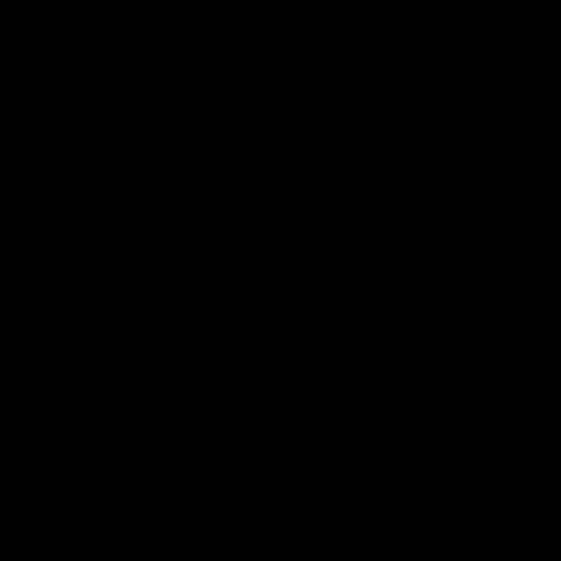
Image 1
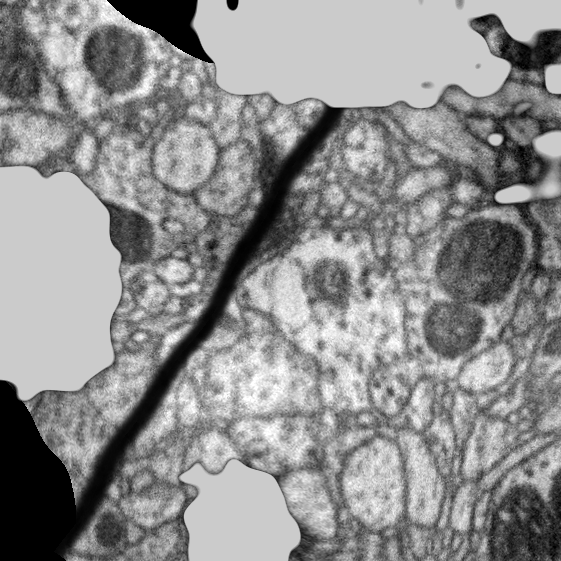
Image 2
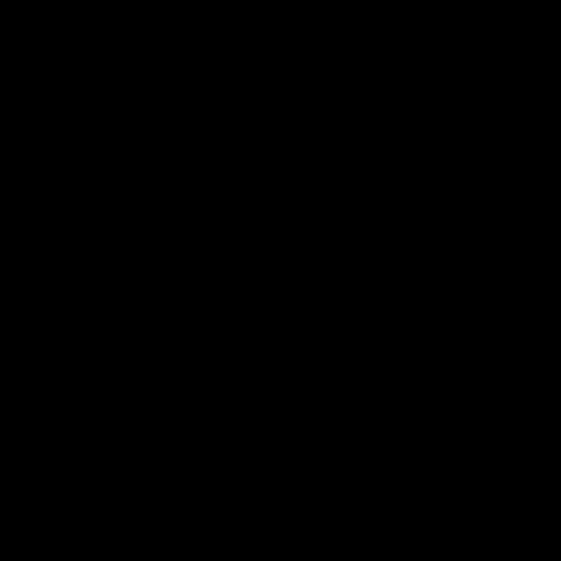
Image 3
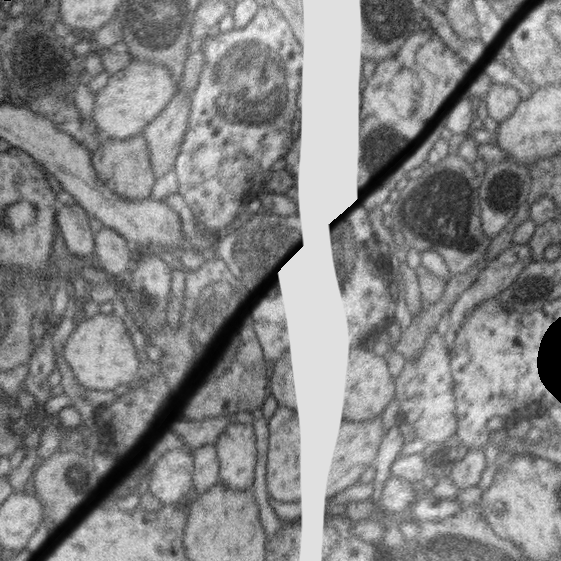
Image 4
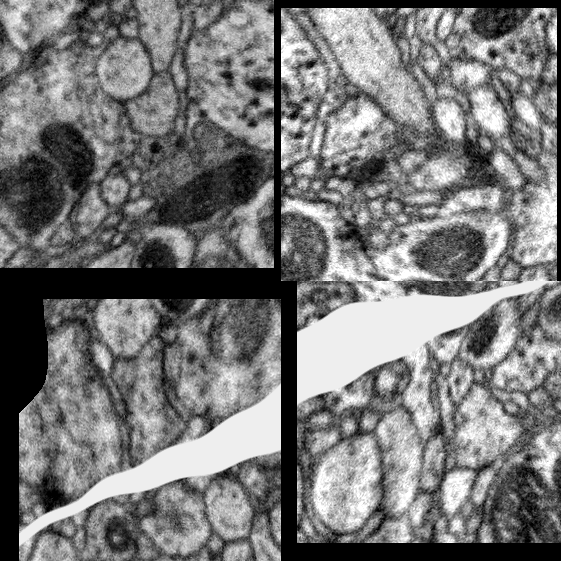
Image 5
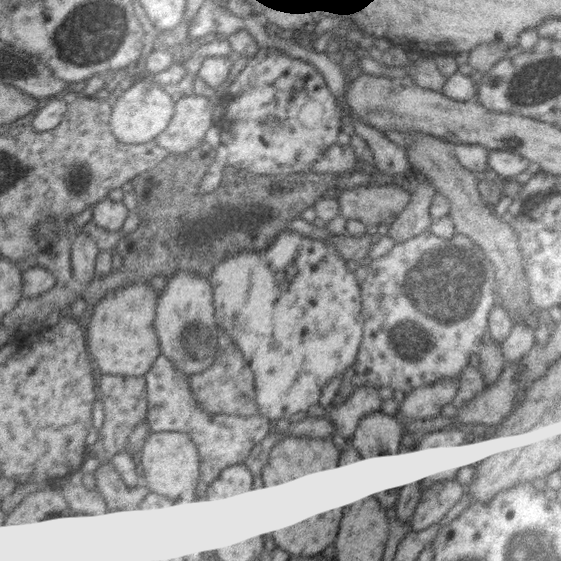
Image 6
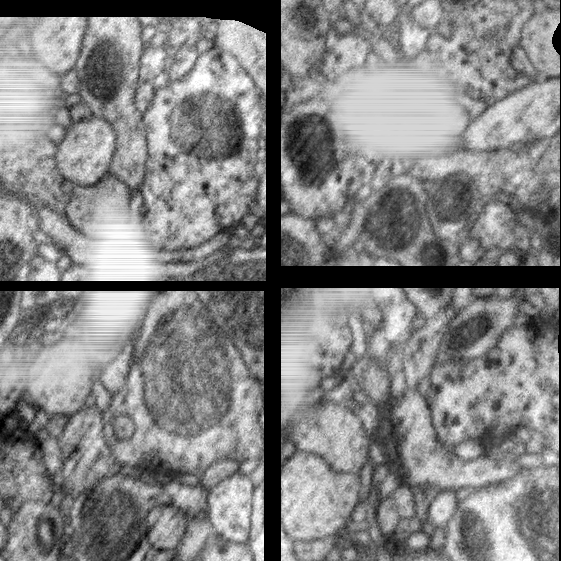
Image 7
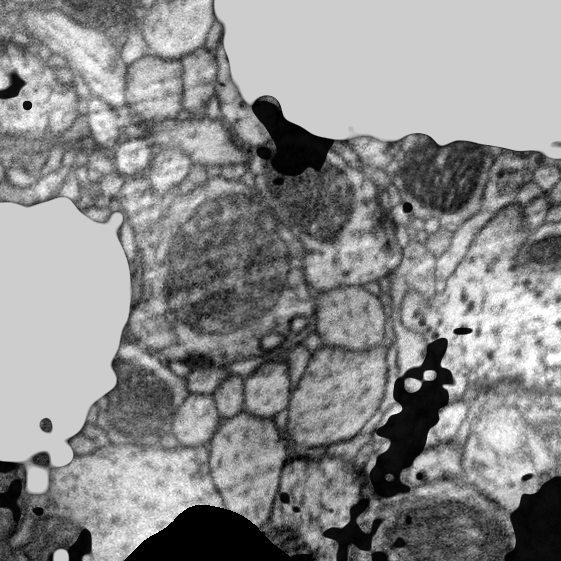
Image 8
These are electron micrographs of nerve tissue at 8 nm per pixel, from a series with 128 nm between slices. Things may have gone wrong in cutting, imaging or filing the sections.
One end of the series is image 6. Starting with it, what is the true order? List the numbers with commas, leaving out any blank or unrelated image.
6, 2, 5, 7, 4, 8

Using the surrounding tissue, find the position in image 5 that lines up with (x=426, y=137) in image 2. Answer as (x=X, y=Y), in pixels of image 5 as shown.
(x=408, y=127)

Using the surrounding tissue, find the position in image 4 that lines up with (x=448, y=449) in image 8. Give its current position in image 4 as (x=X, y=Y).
(x=467, y=491)

